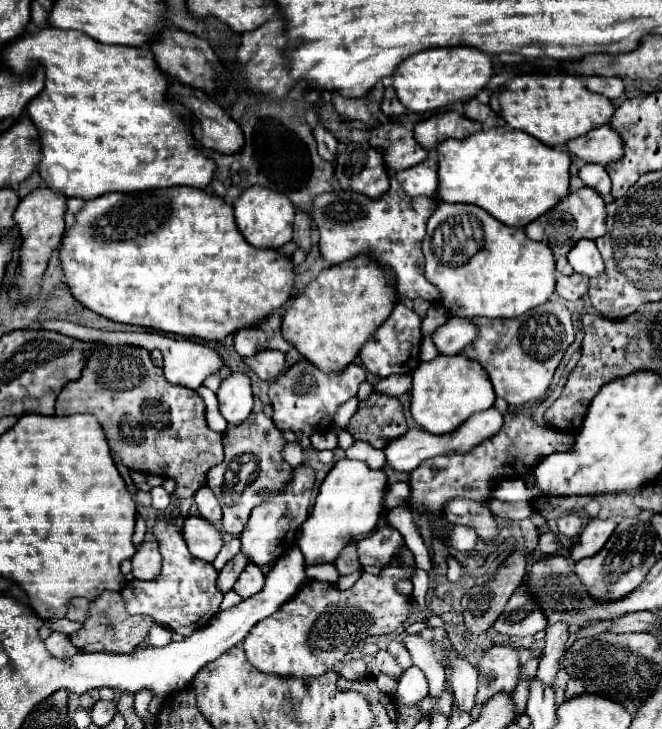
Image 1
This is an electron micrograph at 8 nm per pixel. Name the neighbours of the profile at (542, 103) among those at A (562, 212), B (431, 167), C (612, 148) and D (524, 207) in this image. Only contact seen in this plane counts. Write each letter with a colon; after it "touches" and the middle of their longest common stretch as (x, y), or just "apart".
A: apart
B: apart
C: touches (584, 133)
D: touches (534, 137)

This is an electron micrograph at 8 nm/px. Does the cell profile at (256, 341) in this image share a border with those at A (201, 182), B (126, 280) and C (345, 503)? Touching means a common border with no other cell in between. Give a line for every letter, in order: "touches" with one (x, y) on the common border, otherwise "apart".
A: apart
B: touches (261, 320)
C: apart

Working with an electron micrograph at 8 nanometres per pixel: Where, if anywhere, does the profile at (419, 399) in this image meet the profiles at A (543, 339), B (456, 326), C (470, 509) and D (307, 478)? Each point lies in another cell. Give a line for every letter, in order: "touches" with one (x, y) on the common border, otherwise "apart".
A: touches (485, 369)
B: touches (451, 355)
C: apart
D: apart

